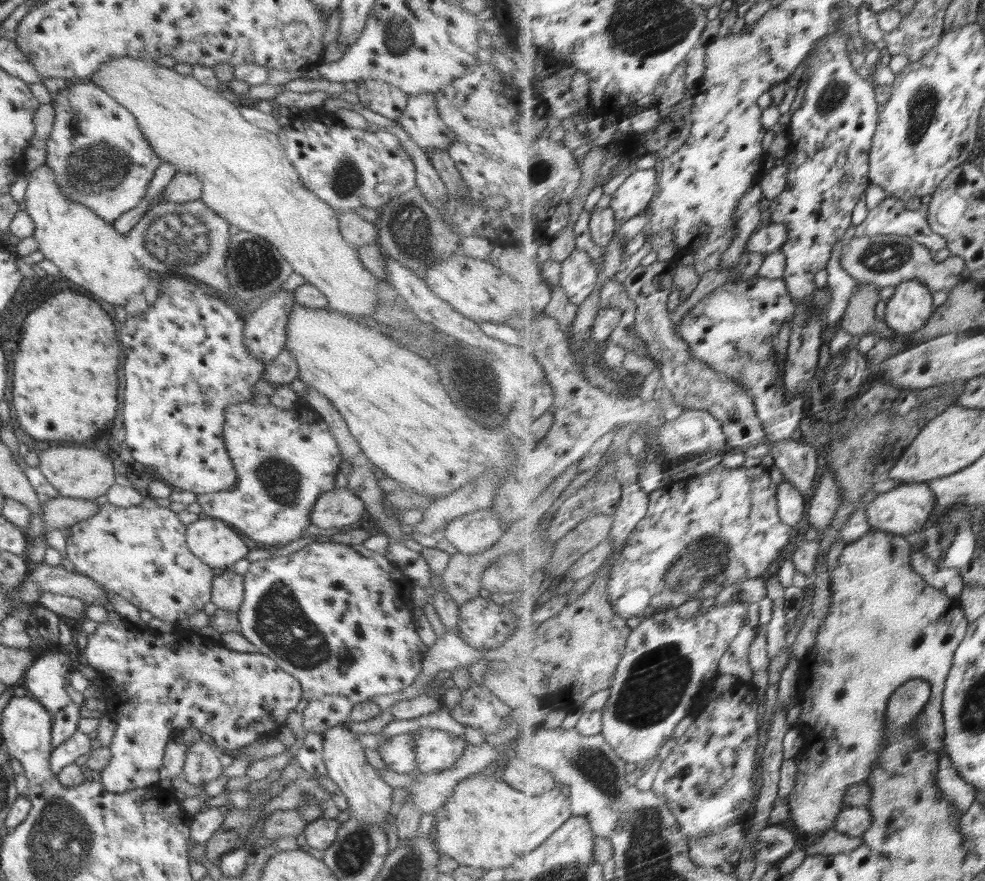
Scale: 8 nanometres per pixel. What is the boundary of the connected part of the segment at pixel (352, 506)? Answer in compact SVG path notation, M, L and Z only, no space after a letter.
M348 487L323 492L311 510L311 523L318 528L334 528L358 522L365 504Z

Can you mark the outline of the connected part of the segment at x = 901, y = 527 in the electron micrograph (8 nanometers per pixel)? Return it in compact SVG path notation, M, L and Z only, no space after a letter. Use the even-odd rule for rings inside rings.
M908 483L881 494L874 502L866 505L866 508L874 530L890 531L906 536L914 532L921 532L925 528L935 511L936 503L936 493L929 483Z

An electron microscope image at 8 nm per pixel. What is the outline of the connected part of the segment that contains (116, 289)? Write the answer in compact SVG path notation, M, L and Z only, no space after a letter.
M44 164L44 166L41 166L37 170L34 170L28 174L28 187L25 192L24 200L26 201L25 211L32 217L32 220L34 221L35 228L33 237L38 243L38 251L42 252L46 260L53 262L58 267L58 270L60 270L60 272L62 272L62 274L64 274L64 276L70 280L70 282L73 282L76 284L76 286L81 286L82 290L84 290L84 292L88 292L88 294L91 294L90 296L92 296L95 300L104 300L104 302L109 302L108 306L112 306L114 309L116 306L125 306L125 304L128 302L128 298L130 298L132 294L144 293L145 295L149 295L149 298L153 297L151 293L152 278L147 275L147 272L154 270L148 270L148 268L144 268L144 266L142 266L142 264L136 260L136 256L132 256L132 248L128 248L128 240L124 239L124 235L116 232L115 228L113 227L113 223L107 223L105 220L102 220L86 205L78 204L77 202L66 198L61 193L59 186L56 184L56 175L54 175L54 172L52 169L50 169L50 167L48 167L48 165Z

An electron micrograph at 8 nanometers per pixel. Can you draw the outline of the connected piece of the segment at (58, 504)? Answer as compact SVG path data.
M56 497L44 503L44 520L63 531L81 520L88 520L99 509L99 501L73 499L70 497Z

